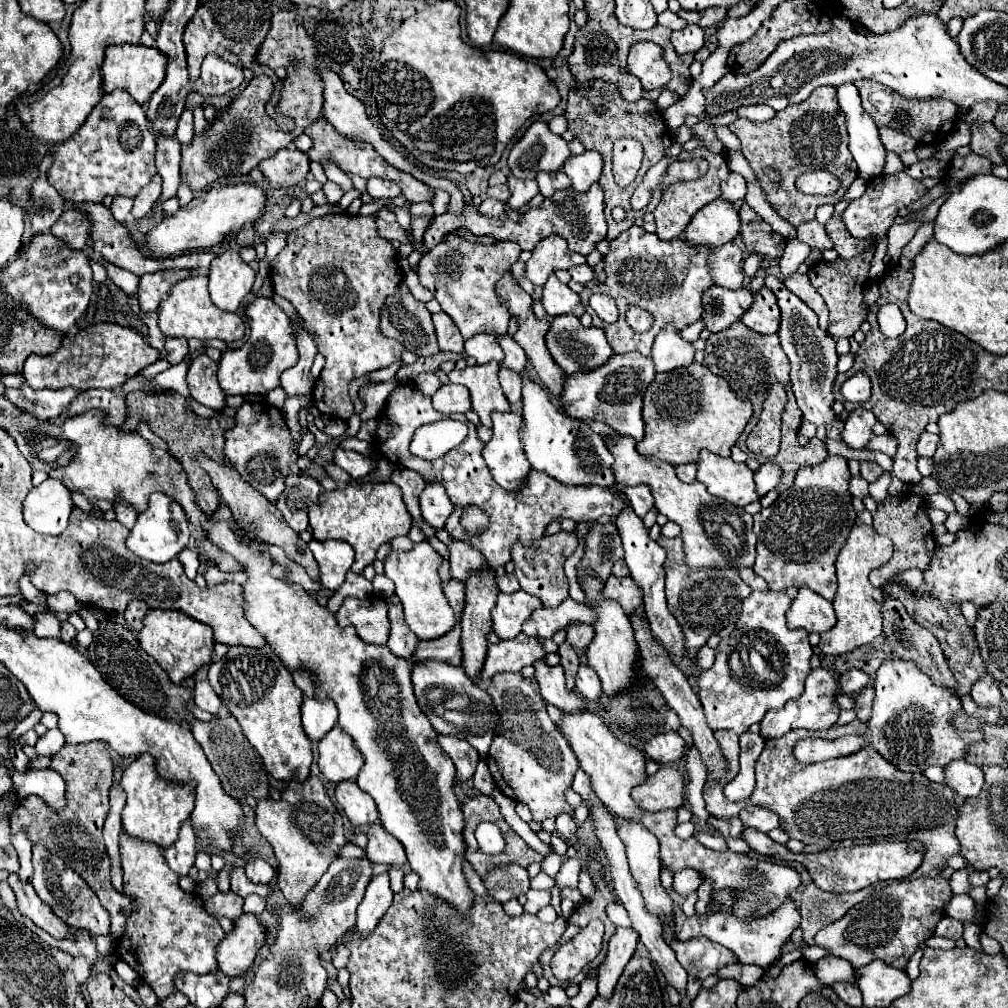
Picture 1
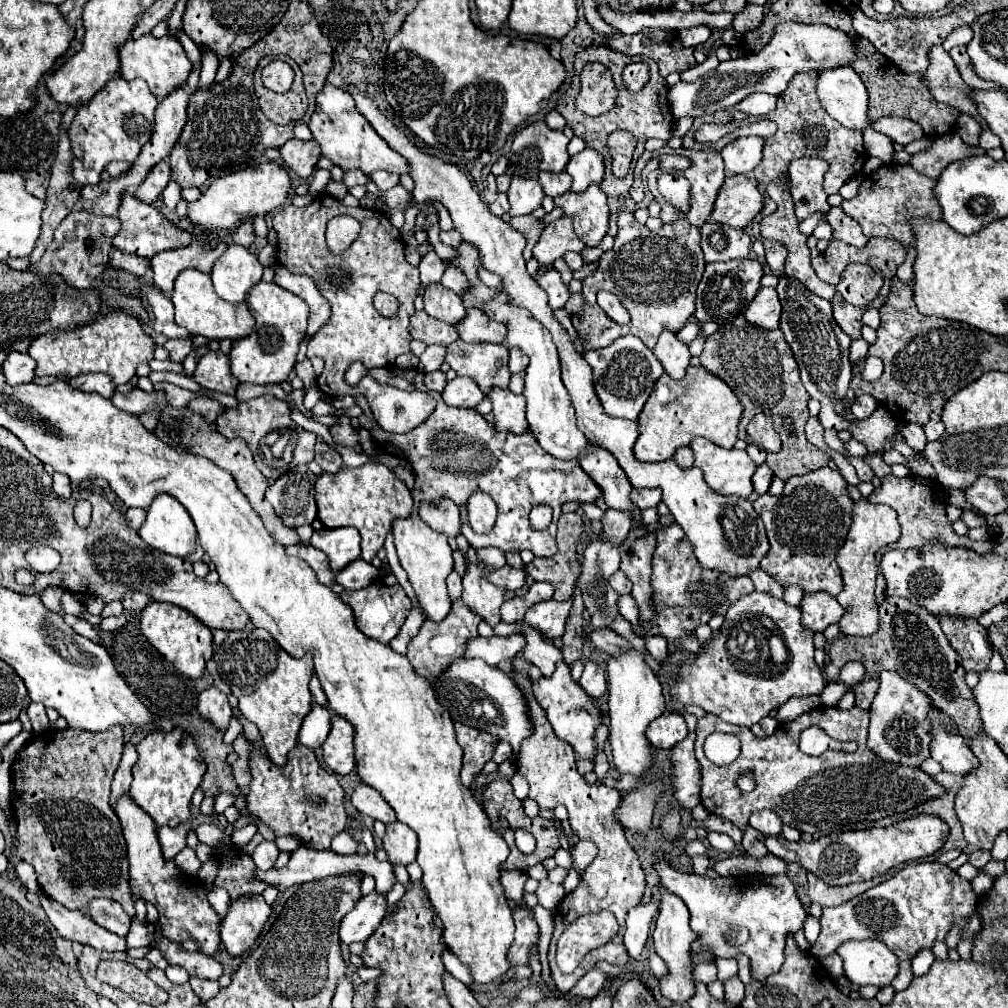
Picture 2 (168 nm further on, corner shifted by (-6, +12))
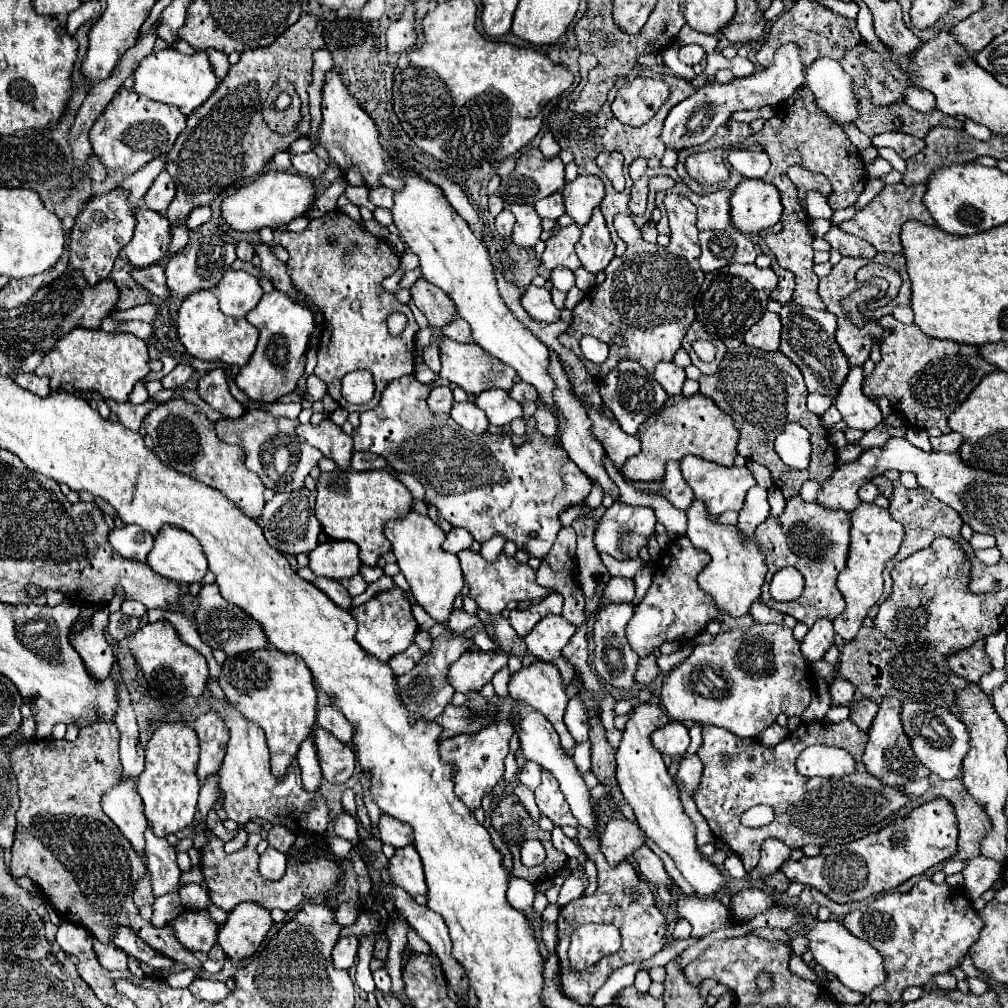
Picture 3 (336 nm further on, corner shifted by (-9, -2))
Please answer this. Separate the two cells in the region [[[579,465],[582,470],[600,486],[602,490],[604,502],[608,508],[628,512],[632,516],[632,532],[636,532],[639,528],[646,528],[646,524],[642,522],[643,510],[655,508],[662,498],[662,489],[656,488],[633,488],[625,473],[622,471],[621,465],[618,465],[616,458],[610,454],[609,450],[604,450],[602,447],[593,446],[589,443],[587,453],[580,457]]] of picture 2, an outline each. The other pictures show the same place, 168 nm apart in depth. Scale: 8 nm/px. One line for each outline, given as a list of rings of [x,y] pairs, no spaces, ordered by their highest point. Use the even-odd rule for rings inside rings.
[[[589,443],[587,453],[580,457],[579,465],[600,486],[608,508],[628,512],[632,516],[630,534],[639,528],[646,528],[647,525],[642,522],[643,510],[637,509],[631,501],[633,486],[609,450]]]
[[[633,488],[631,501],[639,510],[655,508],[662,498],[662,489],[656,488]]]

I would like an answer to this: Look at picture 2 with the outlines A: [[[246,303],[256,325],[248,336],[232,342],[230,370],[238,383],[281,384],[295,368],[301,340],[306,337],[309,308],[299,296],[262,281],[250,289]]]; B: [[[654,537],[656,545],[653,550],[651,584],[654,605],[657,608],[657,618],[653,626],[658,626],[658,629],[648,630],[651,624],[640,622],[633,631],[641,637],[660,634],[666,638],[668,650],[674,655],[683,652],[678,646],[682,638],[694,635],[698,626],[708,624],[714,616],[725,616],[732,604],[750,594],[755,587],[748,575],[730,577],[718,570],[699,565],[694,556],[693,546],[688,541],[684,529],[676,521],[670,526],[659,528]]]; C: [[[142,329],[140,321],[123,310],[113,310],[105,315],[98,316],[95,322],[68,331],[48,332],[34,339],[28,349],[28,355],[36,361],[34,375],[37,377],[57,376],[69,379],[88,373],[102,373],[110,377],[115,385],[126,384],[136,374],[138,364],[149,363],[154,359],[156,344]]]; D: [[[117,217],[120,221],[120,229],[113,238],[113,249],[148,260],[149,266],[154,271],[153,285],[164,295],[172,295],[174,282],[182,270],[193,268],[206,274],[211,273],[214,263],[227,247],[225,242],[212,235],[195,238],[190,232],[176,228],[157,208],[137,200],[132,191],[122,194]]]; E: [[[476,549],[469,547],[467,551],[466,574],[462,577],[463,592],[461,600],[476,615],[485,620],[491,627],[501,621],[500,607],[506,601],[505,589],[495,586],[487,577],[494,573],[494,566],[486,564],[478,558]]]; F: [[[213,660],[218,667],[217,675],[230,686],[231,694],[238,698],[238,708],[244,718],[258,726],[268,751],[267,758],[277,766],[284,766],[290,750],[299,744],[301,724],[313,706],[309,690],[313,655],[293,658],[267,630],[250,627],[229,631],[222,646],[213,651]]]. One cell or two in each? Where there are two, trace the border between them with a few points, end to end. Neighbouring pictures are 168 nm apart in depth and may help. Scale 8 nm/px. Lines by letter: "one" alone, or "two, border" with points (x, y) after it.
A: one
B: one
C: one
D: two, border (196, 238), (188, 245), (175, 249), (166, 249), (156, 253), (148, 260)
E: one
F: one

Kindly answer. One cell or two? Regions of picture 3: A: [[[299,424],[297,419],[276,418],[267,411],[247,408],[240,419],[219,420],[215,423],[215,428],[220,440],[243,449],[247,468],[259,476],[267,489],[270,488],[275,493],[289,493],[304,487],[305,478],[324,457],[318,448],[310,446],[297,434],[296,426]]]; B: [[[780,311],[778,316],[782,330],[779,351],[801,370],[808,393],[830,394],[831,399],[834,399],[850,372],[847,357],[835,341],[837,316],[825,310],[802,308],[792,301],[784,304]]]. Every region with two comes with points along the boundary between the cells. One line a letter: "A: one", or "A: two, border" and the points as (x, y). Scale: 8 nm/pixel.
A: one
B: one

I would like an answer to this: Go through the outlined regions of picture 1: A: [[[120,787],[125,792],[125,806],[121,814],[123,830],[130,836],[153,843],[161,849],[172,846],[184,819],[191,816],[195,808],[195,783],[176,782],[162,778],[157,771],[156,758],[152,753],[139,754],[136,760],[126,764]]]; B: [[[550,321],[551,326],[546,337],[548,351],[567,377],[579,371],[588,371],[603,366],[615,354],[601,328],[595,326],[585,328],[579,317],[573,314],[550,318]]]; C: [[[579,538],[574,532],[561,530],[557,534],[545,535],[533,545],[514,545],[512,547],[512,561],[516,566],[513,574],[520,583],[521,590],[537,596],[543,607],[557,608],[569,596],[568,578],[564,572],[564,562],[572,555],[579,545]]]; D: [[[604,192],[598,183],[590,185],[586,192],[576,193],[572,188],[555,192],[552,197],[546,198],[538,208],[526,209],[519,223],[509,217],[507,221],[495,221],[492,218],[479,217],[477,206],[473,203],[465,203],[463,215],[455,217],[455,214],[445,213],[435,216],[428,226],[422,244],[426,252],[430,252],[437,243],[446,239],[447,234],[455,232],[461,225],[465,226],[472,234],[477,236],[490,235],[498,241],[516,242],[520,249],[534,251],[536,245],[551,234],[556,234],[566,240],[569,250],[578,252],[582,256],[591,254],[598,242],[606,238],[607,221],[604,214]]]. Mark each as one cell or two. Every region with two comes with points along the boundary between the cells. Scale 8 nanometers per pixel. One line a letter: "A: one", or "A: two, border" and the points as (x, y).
A: one
B: one
C: one
D: one

